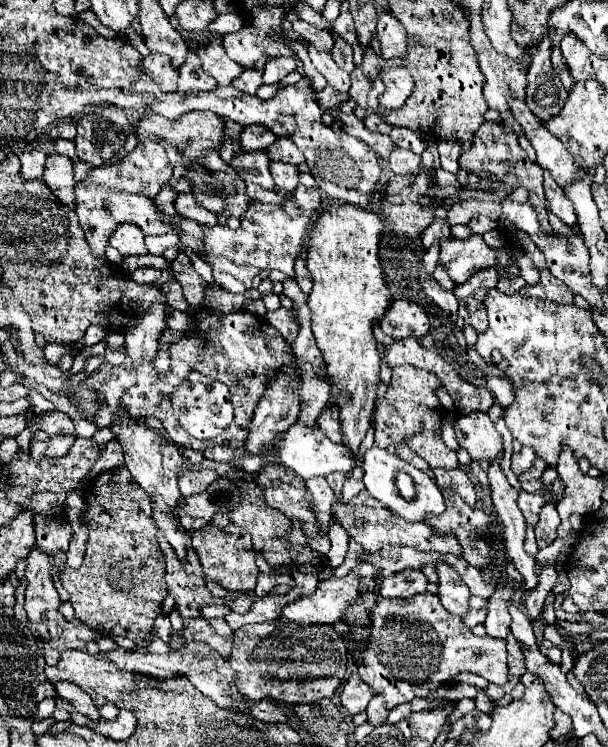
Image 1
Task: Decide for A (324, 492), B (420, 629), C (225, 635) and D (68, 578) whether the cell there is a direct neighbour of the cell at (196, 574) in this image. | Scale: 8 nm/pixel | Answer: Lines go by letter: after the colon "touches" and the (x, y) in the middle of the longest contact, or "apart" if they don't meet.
A: apart
B: apart
C: touches (192, 618)
D: touches (165, 562)

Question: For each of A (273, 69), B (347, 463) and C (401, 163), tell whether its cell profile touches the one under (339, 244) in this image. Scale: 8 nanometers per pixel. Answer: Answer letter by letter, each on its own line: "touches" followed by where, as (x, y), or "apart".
A: apart
B: touches (348, 449)
C: apart

